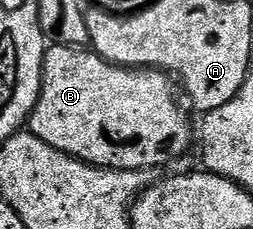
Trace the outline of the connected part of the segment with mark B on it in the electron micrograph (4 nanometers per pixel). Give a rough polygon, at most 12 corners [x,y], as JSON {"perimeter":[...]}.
{"perimeter":[[49,44],[27,128],[85,165],[194,145],[172,81]]}

